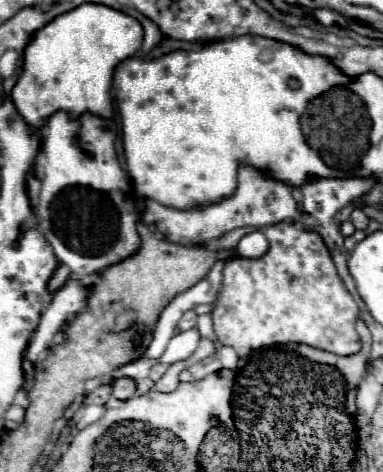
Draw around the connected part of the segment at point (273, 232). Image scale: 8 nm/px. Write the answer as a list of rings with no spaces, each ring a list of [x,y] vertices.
[[[274,224],[264,230],[270,240],[268,252],[258,260],[248,258],[230,258],[224,268],[222,290],[218,302],[212,310],[214,330],[222,344],[232,346],[240,358],[246,358],[252,350],[260,350],[274,344],[300,342],[308,344],[338,356],[356,354],[360,350],[360,338],[354,330],[354,320],[358,316],[358,308],[350,292],[346,290],[342,278],[336,272],[336,266],[324,246],[324,240],[318,232],[300,232],[298,236],[286,232],[286,224]]]

